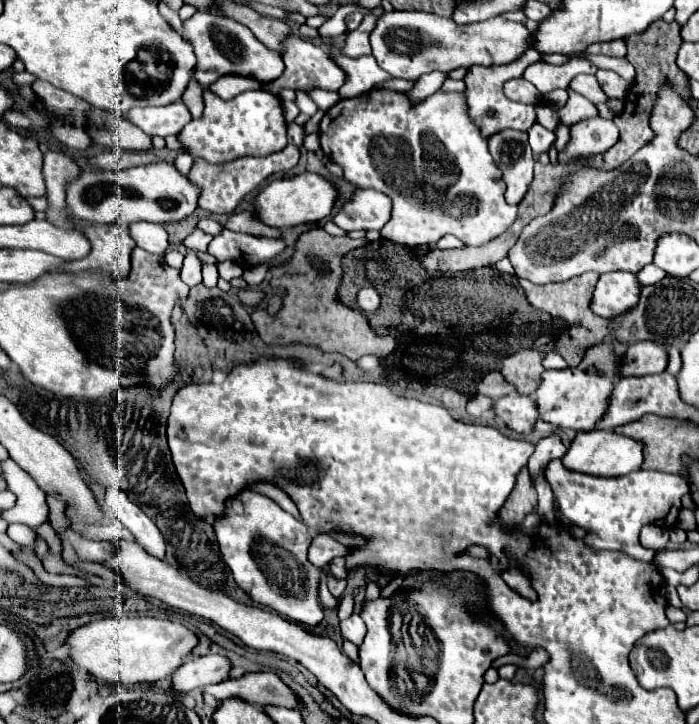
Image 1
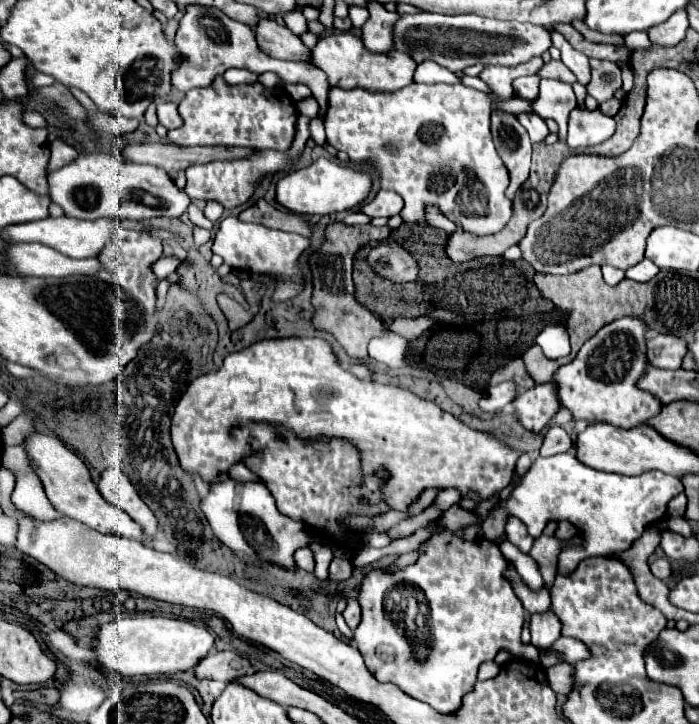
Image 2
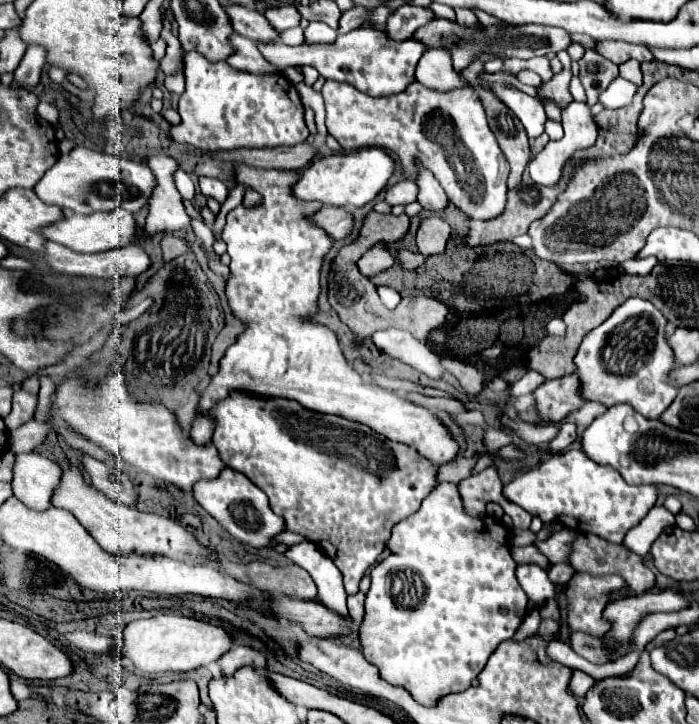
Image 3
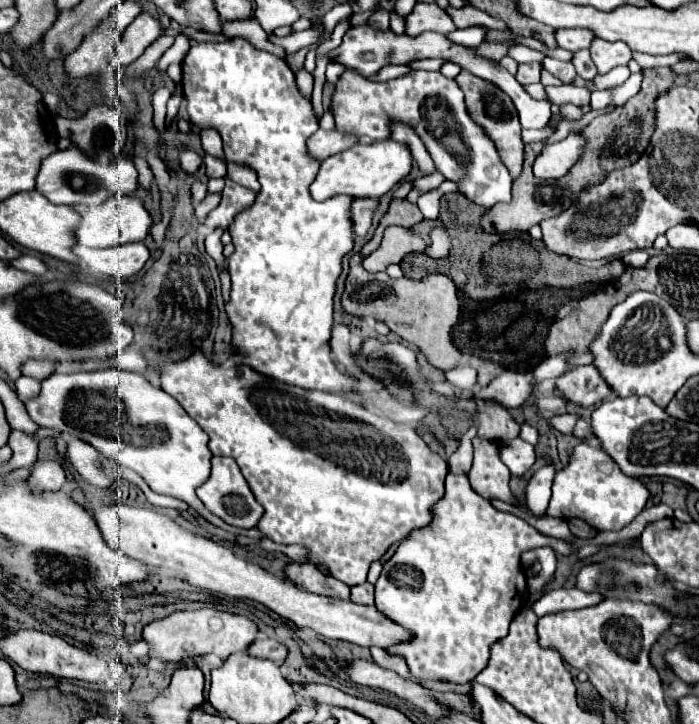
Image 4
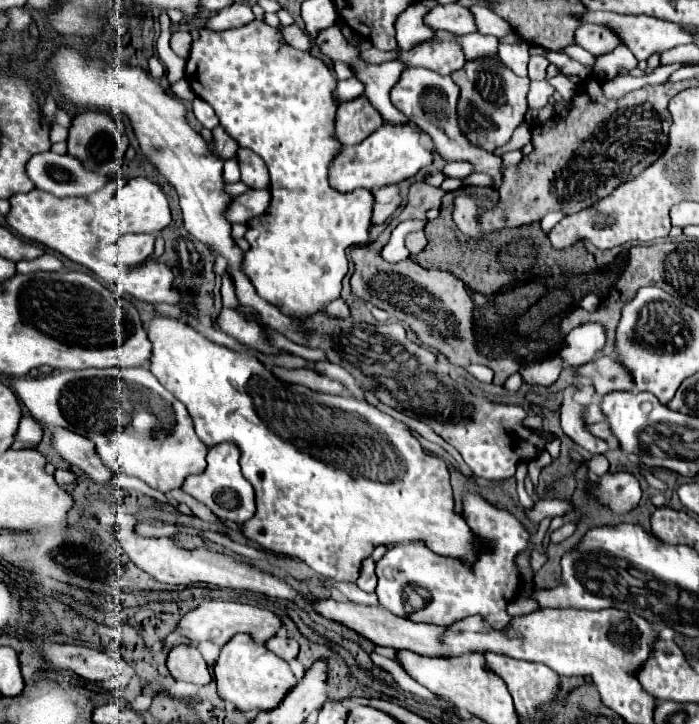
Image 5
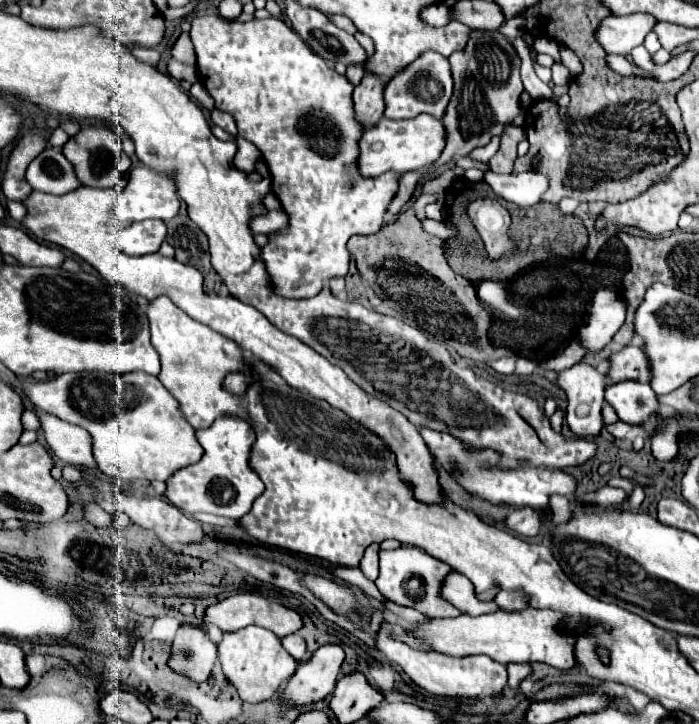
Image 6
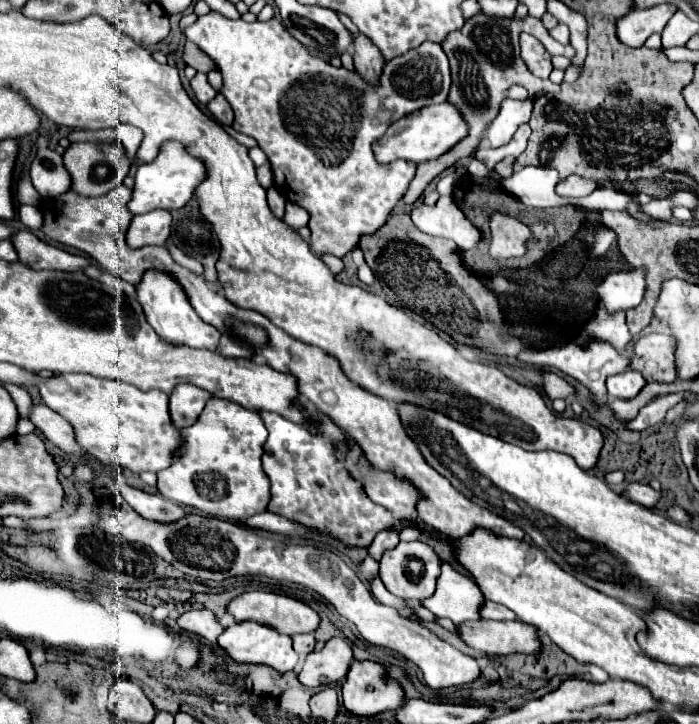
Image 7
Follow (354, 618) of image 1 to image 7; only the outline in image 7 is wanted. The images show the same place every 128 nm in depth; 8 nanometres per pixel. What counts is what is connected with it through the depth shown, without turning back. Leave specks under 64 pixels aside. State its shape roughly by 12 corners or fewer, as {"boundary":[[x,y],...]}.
{"boundary":[[398,526],[378,532],[370,554],[380,560],[382,552],[400,542]]}

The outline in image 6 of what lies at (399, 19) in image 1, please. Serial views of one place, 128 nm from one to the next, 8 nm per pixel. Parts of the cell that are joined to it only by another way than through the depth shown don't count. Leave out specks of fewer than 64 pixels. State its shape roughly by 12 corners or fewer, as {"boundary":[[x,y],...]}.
{"boundary":[[648,14],[610,16],[596,30],[608,54],[630,54],[654,30]]}

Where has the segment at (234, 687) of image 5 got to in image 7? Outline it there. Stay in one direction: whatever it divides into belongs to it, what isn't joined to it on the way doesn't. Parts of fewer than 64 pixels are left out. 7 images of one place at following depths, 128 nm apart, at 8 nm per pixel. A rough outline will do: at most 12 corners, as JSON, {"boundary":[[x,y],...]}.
{"boundary":[[236,622],[218,644],[236,662],[294,670],[292,638]]}

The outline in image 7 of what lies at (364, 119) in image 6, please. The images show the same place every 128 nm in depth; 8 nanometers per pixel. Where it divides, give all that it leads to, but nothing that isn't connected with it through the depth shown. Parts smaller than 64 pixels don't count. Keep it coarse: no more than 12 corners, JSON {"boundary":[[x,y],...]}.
{"boundary":[[354,38],[354,68],[368,80],[380,76],[384,56],[368,40]]}

